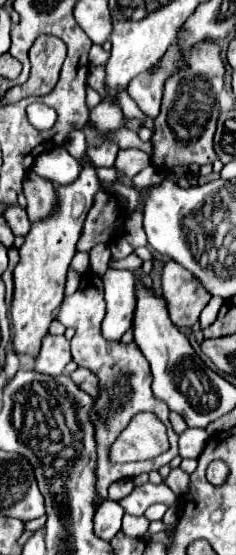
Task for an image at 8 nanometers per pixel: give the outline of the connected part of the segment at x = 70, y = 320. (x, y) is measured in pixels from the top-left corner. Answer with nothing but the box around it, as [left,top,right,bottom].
[58,274,178,508]

